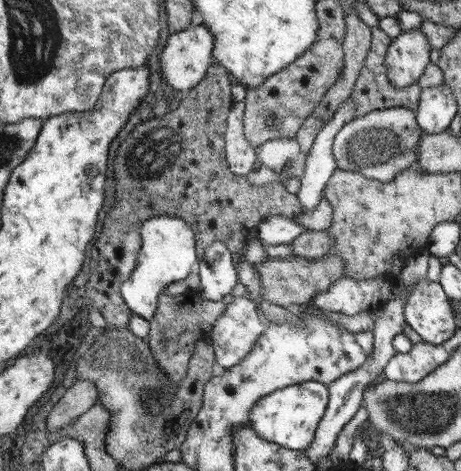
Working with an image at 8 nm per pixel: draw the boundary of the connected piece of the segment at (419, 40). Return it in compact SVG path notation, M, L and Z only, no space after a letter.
M421 27L403 31L389 45L389 55L385 59L391 83L395 87L407 87L411 83L419 83L419 77L431 63L429 61L431 51L433 47L427 35L421 33Z

